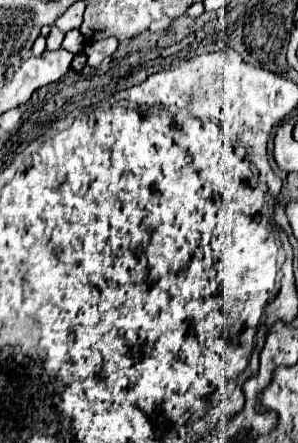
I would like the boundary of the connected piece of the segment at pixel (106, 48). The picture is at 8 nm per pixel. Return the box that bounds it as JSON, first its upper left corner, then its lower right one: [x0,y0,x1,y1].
[85,36,119,66]

